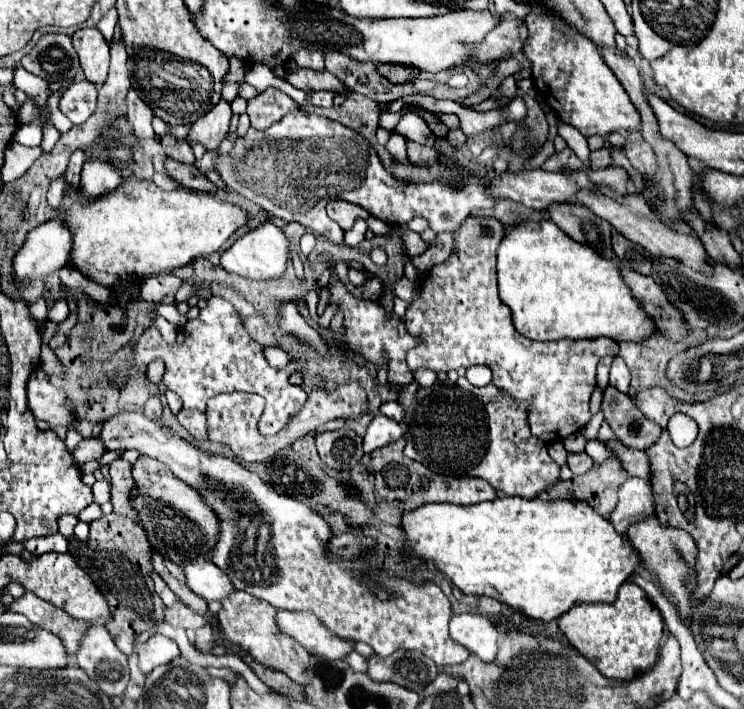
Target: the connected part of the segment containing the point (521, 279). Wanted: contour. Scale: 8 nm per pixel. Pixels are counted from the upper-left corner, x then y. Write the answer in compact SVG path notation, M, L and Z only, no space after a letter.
M551 219L523 223L505 235L497 251L497 277L501 301L511 309L515 329L529 339L595 339L603 335L617 343L643 343L657 333L641 301L625 285L619 265L567 237Z

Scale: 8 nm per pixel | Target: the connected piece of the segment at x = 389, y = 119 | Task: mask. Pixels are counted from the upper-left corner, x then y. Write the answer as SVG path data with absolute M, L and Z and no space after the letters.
M383 111L381 117L379 117L379 125L381 125L383 129L387 129L387 131L393 131L395 125L401 121L401 117L403 117L401 111L399 111L399 113L387 113L387 111Z

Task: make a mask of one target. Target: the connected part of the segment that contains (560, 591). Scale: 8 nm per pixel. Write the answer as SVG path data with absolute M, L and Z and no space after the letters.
M497 497L493 501L475 505L431 503L403 515L405 543L411 547L413 559L409 565L417 565L423 559L431 559L433 565L447 573L447 577L465 595L487 595L501 603L515 607L529 619L553 621L579 603L613 603L619 587L637 573L641 563L639 553L617 533L607 517L601 517L587 501L563 499L521 499L521 497Z

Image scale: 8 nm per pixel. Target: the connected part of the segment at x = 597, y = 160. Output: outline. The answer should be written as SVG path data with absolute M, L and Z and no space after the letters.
M601 147L597 151L591 151L591 165L595 165L597 169L601 167L611 167L613 165L613 159L611 159L611 151L607 147Z

